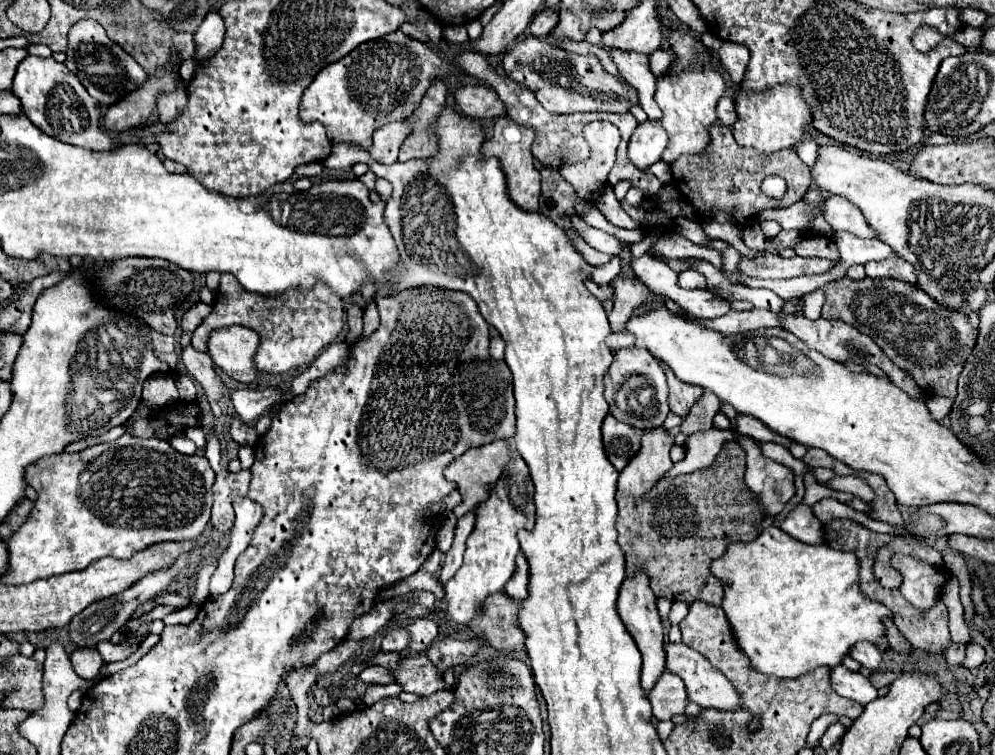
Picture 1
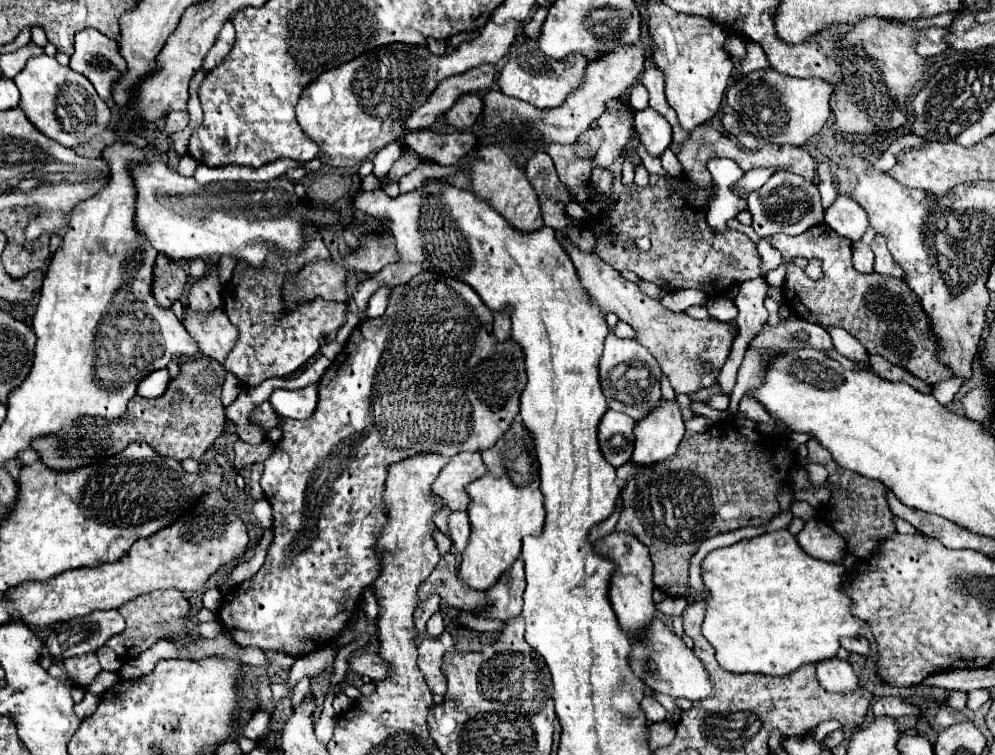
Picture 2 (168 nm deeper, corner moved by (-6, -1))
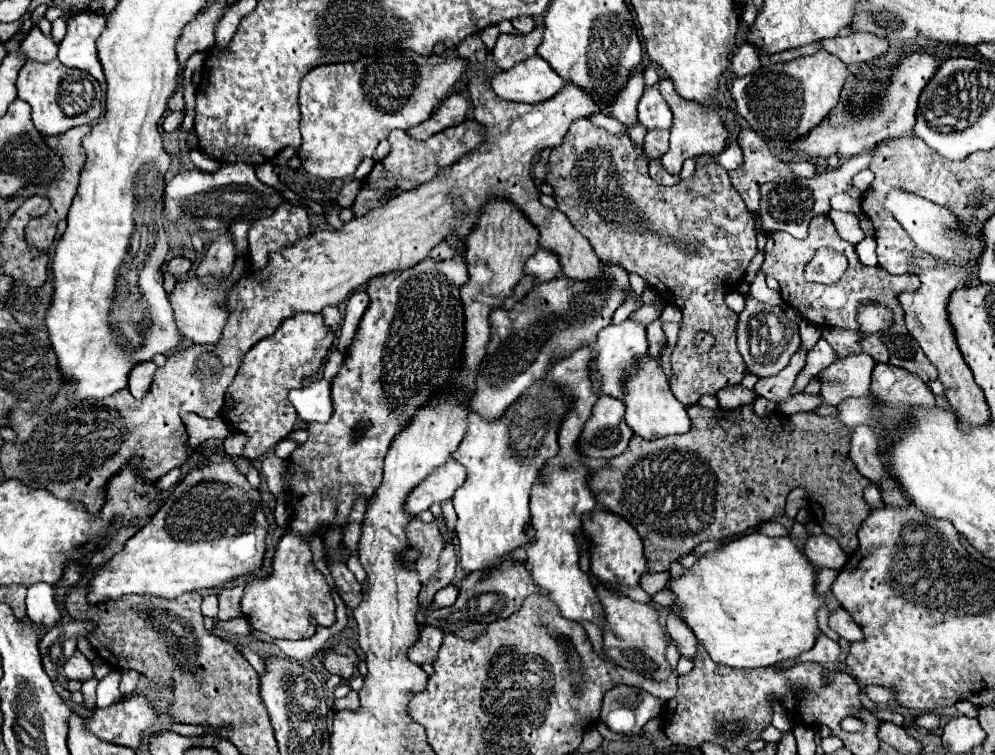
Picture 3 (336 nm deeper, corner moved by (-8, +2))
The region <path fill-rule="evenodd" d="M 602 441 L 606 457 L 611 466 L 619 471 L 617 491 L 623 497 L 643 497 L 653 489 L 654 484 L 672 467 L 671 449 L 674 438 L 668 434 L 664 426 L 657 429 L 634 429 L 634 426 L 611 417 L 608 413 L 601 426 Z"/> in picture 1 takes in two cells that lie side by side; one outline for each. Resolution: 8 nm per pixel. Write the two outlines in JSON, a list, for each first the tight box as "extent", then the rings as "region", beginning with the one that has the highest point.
[{"extent":[601,413,643,471],"region":[[[608,413],[602,422],[601,434],[605,454],[611,466],[622,471],[640,450],[643,431],[626,425]]]},{"extent":[617,426,674,497],"region":[[[664,426],[643,430],[640,450],[619,471],[617,491],[623,497],[643,497],[672,467],[674,438]]]}]

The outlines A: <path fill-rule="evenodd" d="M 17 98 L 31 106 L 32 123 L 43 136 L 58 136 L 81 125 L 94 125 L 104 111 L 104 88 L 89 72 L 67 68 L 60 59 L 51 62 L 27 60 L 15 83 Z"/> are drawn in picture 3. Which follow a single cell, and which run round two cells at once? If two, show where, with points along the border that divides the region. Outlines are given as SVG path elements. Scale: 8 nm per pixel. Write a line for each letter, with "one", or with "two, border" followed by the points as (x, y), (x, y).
A: one

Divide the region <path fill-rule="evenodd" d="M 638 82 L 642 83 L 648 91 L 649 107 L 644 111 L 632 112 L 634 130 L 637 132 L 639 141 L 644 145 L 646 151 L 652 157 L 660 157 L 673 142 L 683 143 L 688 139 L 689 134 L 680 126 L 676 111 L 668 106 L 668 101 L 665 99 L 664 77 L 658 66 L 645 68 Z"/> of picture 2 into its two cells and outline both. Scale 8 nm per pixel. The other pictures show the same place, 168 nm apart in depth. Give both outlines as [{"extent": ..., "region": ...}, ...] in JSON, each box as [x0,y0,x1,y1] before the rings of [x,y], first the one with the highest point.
[{"extent":[638,66,689,143],"region":[[[658,66],[647,67],[643,70],[638,82],[646,87],[649,94],[649,107],[657,111],[672,127],[673,142],[683,143],[688,139],[689,134],[682,129],[678,122],[676,111],[668,106],[665,99],[665,82],[662,71]]]},{"extent":[632,107,673,157],"region":[[[648,107],[648,109],[644,111],[632,112],[632,114],[634,130],[638,134],[640,143],[644,145],[646,151],[650,153],[652,157],[660,157],[662,153],[664,153],[664,150],[673,144],[673,133],[670,123],[657,111],[651,109],[651,107]]]}]

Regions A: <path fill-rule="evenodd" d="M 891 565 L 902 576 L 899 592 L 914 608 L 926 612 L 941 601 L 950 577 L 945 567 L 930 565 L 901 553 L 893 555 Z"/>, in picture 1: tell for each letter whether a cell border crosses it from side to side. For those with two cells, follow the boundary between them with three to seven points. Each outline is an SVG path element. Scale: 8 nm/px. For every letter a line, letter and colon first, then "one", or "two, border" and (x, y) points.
A: one

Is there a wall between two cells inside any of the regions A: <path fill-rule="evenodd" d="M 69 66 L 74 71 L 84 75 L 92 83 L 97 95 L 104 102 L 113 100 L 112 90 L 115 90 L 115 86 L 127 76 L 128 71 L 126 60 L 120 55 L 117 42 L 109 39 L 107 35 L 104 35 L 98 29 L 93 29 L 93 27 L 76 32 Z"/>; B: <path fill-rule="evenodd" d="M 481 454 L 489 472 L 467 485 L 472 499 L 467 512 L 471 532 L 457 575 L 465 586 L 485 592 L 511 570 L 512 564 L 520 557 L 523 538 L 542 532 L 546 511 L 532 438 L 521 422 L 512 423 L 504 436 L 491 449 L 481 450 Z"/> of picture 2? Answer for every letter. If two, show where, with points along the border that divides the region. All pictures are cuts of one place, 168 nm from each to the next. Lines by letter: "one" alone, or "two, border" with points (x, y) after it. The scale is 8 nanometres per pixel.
A: one
B: one

